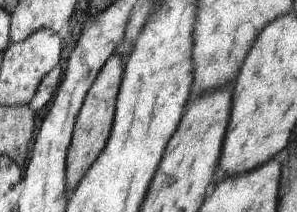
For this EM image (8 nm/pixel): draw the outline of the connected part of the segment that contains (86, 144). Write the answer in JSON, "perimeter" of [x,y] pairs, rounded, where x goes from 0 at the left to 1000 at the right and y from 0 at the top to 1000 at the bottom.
{"perimeter":[[[374,259],[327,349],[303,429],[290,439],[279,505],[266,519],[253,566],[239,675],[226,708],[222,877],[236,910],[266,873],[293,802],[320,769],[330,731],[354,703],[384,585],[391,467],[411,387],[414,288],[401,259]]]}

